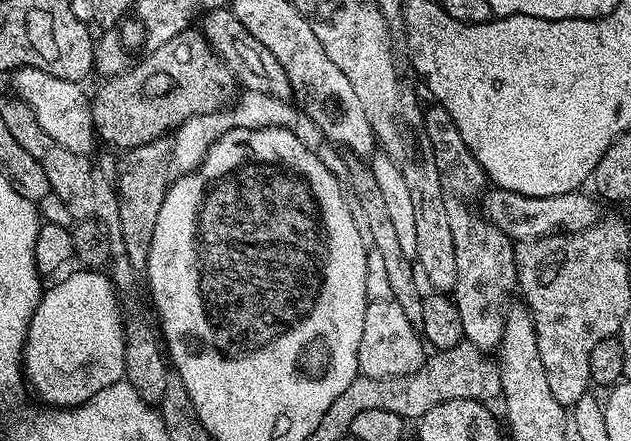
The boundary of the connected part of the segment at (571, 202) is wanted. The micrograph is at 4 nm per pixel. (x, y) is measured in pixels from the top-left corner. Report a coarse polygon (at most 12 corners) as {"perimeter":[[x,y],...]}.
{"perimeter":[[489,187],[479,209],[510,239],[594,224],[585,191],[550,197]]}

